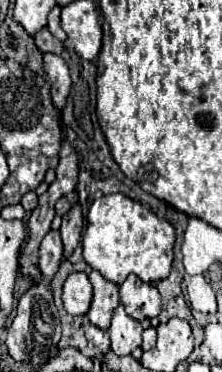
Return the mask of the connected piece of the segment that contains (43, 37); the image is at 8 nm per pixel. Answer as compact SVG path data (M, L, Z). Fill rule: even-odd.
M41 28L33 38L35 38L35 44L41 52L53 52L53 54L63 52L63 44L47 28Z

